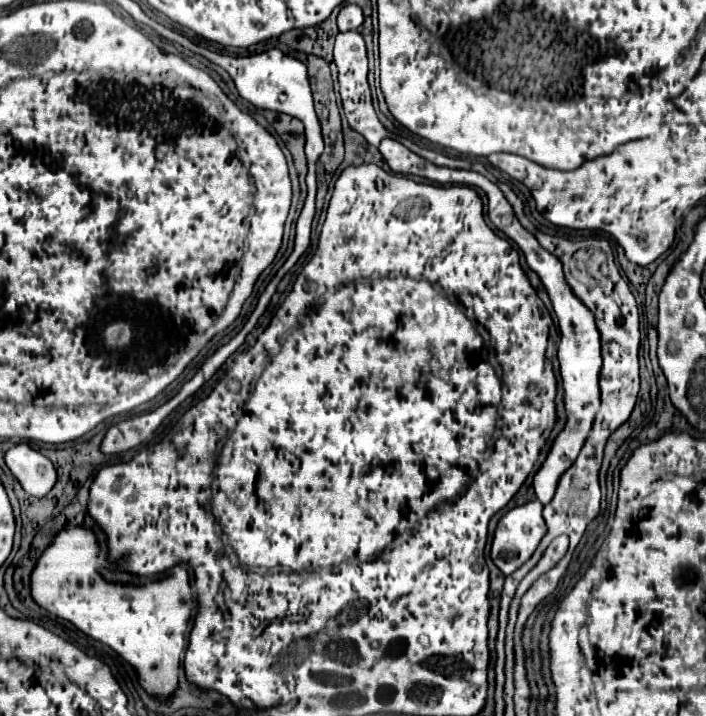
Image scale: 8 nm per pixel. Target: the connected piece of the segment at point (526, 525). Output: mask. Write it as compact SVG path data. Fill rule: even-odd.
M530 501L522 507L510 509L498 523L496 533L494 533L494 541L492 541L492 551L490 557L494 561L494 565L504 573L504 575L512 575L518 567L522 567L532 553L536 551L536 547L540 545L542 537L546 535L546 521L542 517L542 509L544 505L540 501Z

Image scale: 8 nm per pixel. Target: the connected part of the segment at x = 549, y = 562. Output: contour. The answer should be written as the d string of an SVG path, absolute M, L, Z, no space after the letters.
M556 537L556 541L552 541L552 545L546 549L546 553L544 553L544 557L540 559L540 563L520 581L518 591L516 591L516 595L514 595L512 601L522 601L524 593L532 587L532 583L534 583L540 575L544 575L544 573L548 573L552 567L556 567L558 561L566 555L566 551L568 551L568 537Z

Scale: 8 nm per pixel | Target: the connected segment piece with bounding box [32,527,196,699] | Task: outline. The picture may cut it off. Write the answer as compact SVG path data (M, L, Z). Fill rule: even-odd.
M68 527L60 531L42 553L32 573L34 601L66 621L72 621L86 635L110 645L138 671L142 687L168 699L178 687L180 655L186 647L186 623L192 617L194 593L186 571L150 585L112 585L98 573L98 545L88 527Z

